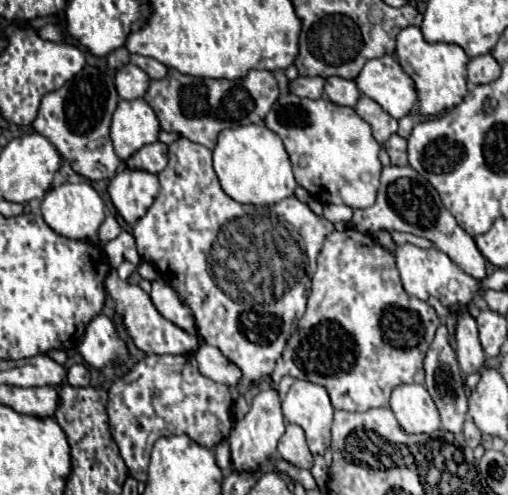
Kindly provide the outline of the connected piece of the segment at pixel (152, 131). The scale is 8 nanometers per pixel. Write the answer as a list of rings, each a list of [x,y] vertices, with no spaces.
[[[121,100],[111,122],[111,140],[121,160],[133,156],[145,144],[157,142],[159,120],[143,100]]]

